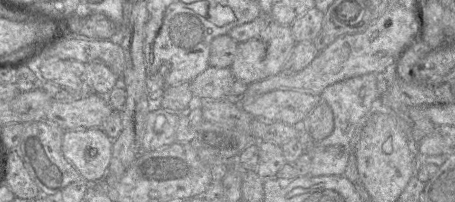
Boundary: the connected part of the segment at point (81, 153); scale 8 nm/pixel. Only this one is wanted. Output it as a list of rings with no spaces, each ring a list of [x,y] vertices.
[[[101,128],[65,131],[62,152],[81,178],[98,183],[107,173],[113,141]]]

